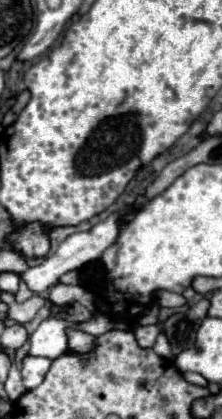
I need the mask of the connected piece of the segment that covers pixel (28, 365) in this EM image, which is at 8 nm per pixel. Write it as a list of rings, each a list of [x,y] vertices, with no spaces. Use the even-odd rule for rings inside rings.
[[[26,354],[24,360],[22,360],[22,368],[20,368],[24,386],[28,390],[40,386],[42,380],[44,380],[44,376],[46,376],[46,372],[50,370],[50,366],[52,366],[52,360],[50,358],[40,358],[40,356]]]

